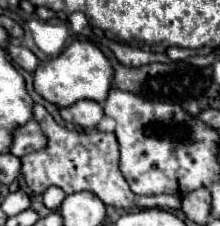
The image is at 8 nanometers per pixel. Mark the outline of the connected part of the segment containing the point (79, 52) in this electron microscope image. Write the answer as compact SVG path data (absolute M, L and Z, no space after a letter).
M73 41L61 55L41 61L33 79L35 91L57 107L71 107L81 99L103 103L113 85L113 65L91 41Z

